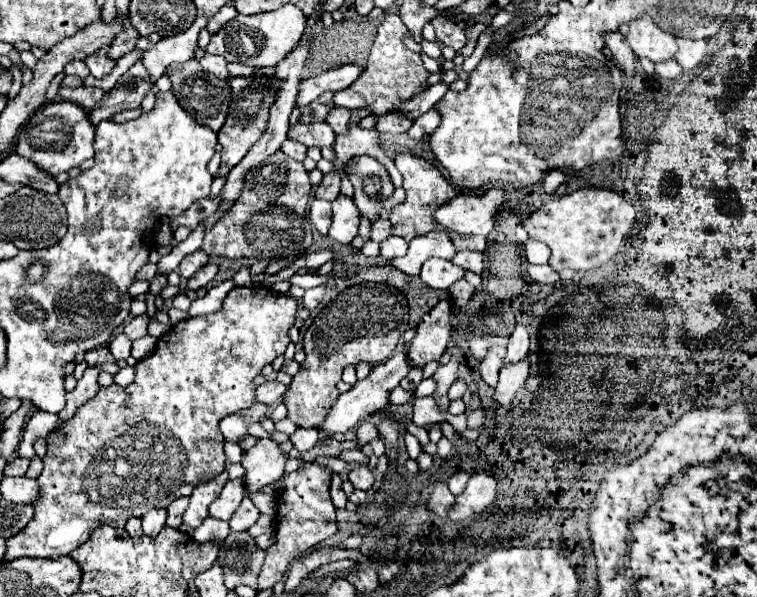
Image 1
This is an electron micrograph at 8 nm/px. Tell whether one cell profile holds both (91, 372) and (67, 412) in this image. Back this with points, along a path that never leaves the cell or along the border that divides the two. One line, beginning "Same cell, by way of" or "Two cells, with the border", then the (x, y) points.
Same cell, by way of (80, 393)

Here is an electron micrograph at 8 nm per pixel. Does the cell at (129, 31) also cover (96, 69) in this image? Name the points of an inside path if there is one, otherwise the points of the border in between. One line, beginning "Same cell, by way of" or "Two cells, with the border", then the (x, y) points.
Two cells, with the border (108, 47), (109, 51), (107, 56), (109, 57), (109, 60), (116, 62)

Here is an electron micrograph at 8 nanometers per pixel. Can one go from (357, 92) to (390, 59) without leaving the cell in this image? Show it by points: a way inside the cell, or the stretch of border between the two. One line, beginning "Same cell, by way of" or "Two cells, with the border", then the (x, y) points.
Same cell, by way of (371, 71)

